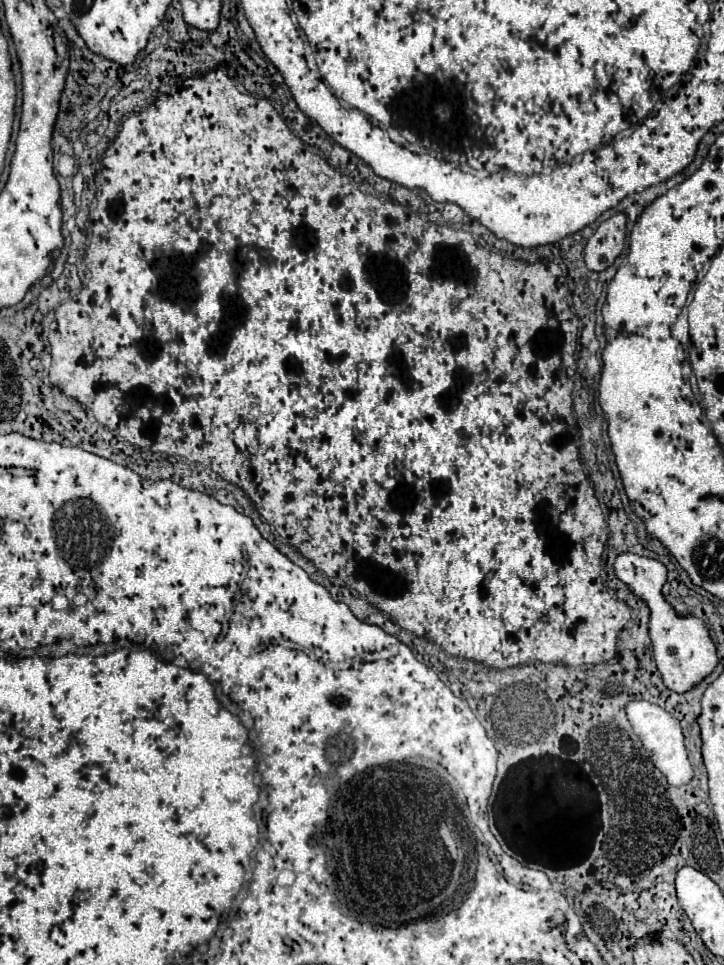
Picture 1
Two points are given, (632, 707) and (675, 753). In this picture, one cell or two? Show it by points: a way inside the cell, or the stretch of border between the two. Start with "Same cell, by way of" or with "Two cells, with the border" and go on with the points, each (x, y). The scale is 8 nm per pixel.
Same cell, by way of (652, 724)

